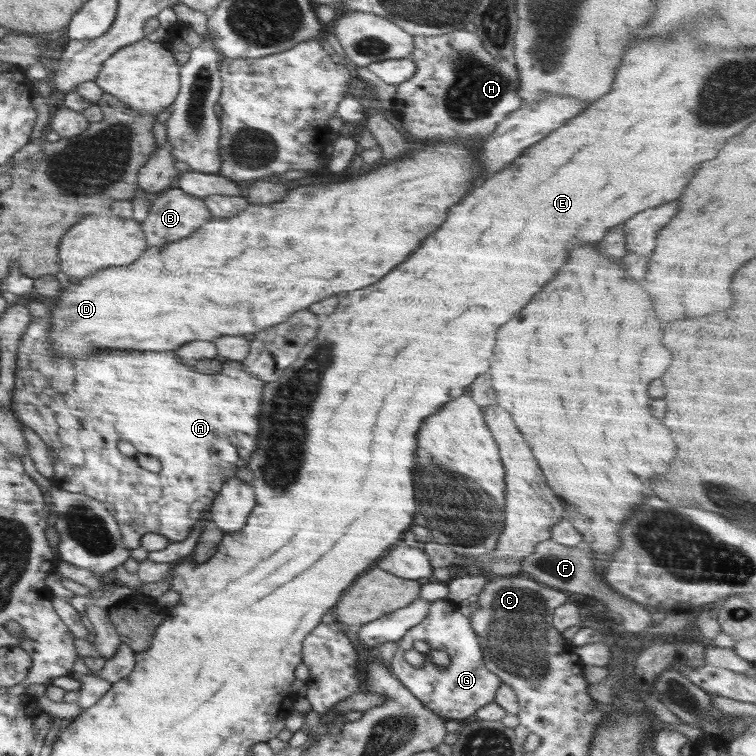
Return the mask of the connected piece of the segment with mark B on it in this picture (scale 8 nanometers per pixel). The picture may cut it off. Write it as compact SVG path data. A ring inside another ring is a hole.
M171 187L152 198L150 210L140 226L146 236L148 247L164 246L194 234L212 216L203 199L192 196L178 187Z

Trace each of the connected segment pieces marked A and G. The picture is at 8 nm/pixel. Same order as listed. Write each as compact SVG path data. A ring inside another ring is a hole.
M40 301L26 306L32 318L18 348L11 400L20 420L58 456L58 460L52 462L56 476L49 479L50 485L68 492L84 493L104 503L118 523L124 547L140 548L140 538L148 532L160 534L170 543L186 540L194 524L204 520L205 525L210 520L208 511L222 484L235 476L258 448L266 382L250 371L244 372L240 361L230 359L223 361L220 374L206 376L182 364L173 352L108 352L84 358L82 362L86 364L72 364L78 360L52 364L58 360L50 358L48 352L49 310ZM124 440L132 442L136 452L156 456L162 470L156 472L156 476L144 476L146 470L138 466L134 456L118 452L118 442Z
M446 598L430 601L430 609L424 620L397 641L398 648L389 663L394 676L436 715L464 723L472 719L476 710L495 702L497 690L503 684L502 679L485 667L482 647L472 628L471 617L460 604ZM416 640L427 642L430 650L445 650L450 656L449 665L440 669L438 665L428 662L427 667L417 669L406 662L404 653L412 648Z

